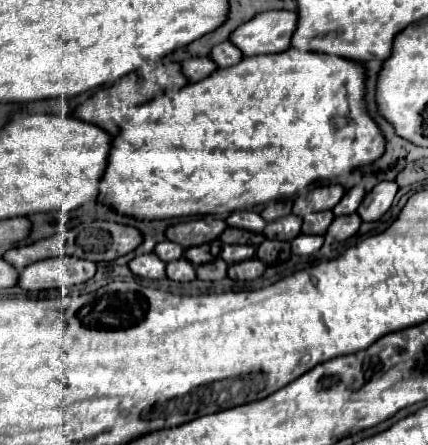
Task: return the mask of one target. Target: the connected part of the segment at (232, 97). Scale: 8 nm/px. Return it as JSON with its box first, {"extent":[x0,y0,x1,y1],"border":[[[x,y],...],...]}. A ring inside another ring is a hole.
{"extent":[100,47,386,221],"border":[[[294,47],[282,51],[282,53],[272,53],[272,55],[254,55],[254,57],[244,57],[240,63],[228,67],[228,69],[216,69],[212,75],[198,83],[188,83],[184,89],[176,91],[174,95],[170,93],[160,93],[160,97],[154,97],[152,101],[132,107],[124,113],[120,119],[120,135],[114,137],[112,145],[112,157],[108,159],[108,173],[104,175],[104,197],[100,197],[104,203],[112,205],[118,213],[132,215],[136,219],[144,221],[154,221],[154,219],[172,219],[172,217],[188,217],[188,215],[220,215],[228,217],[228,213],[236,209],[252,209],[256,205],[276,201],[276,199],[290,199],[296,195],[300,189],[308,187],[314,181],[320,179],[336,179],[342,173],[350,173],[358,167],[370,165],[376,159],[380,159],[386,151],[386,137],[380,133],[378,123],[370,117],[368,107],[366,107],[366,69],[362,63],[328,55],[328,53],[312,53],[312,51],[298,51]],[[334,115],[348,115],[354,119],[354,123],[346,125],[344,129],[328,129],[328,121]]]}

